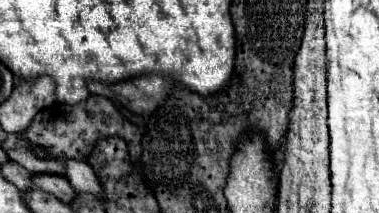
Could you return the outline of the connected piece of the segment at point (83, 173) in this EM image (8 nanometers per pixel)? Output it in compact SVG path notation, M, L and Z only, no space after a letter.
M69 162L69 166L65 166L65 176L75 192L101 194L101 186L97 182L97 176L89 168L87 162Z

